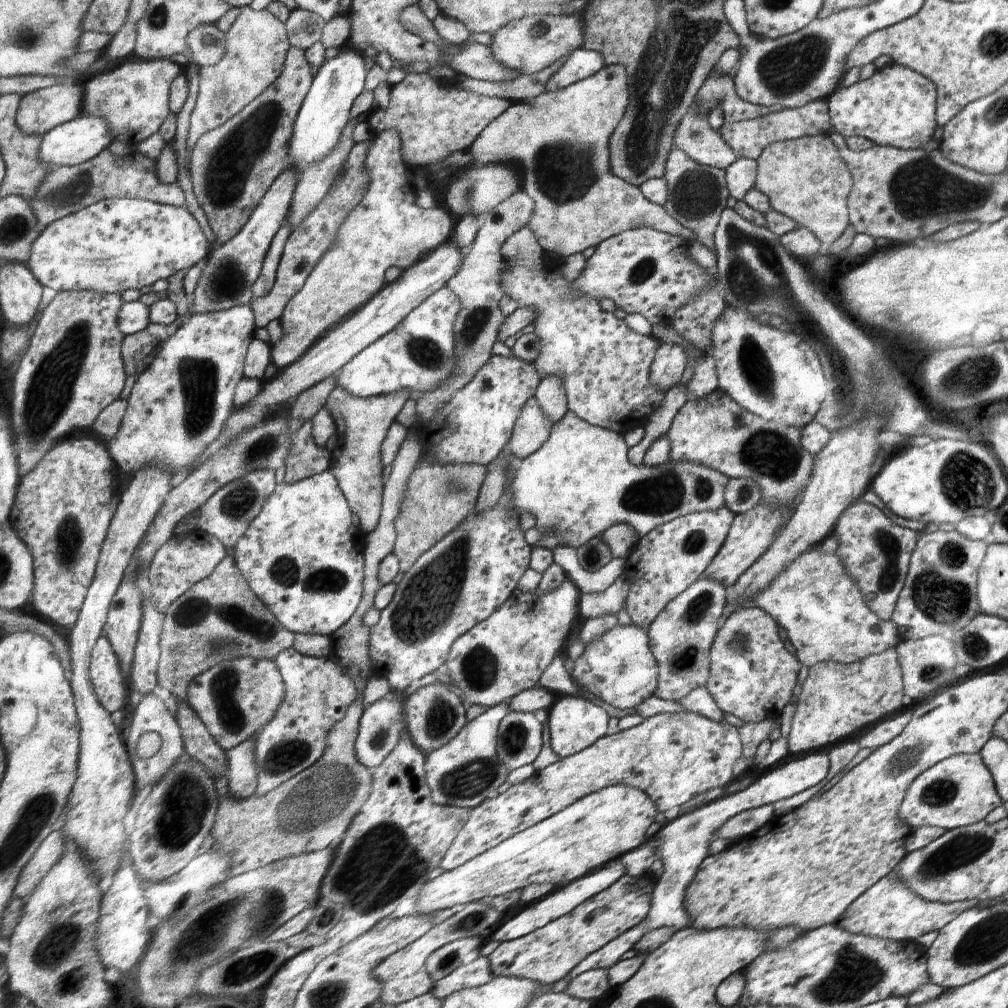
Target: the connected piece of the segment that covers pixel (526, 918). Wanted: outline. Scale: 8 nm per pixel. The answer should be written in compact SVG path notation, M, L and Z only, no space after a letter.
M612 861L606 866L599 868L598 871L592 872L590 875L583 876L582 879L576 879L574 882L557 888L545 896L544 899L537 900L532 904L528 904L526 908L522 908L518 914L510 916L496 929L495 935L490 937L490 940L496 942L506 943L512 939L519 939L521 936L530 935L531 932L539 928L546 927L548 923L553 920L559 919L562 915L567 915L573 908L579 906L591 899L594 895L598 895L601 890L606 890L611 884L614 884L617 879L622 878L626 874L626 866L620 861Z

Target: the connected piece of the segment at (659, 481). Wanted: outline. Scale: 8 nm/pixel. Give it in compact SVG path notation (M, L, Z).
M569 410L560 422L551 428L551 436L534 455L521 459L520 468L510 482L510 494L514 508L530 512L536 520L536 528L548 530L535 546L554 550L560 544L577 549L590 543L607 528L616 524L630 524L640 538L656 527L675 518L702 511L715 511L725 505L724 488L729 478L708 466L692 462L668 462L660 466L636 466L630 459L630 448L621 433L604 429L580 420Z

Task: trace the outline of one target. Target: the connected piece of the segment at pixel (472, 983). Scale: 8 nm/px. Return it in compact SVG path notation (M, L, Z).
M480 956L478 960L472 960L472 964L464 964L463 967L456 968L446 979L435 981L435 986L429 994L443 1000L463 988L484 986L490 980L494 980L494 977L489 960L485 956Z

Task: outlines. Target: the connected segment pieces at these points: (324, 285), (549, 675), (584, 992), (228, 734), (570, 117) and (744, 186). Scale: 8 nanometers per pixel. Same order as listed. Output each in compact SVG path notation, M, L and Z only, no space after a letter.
M396 130L372 137L366 158L370 177L367 191L338 228L334 246L316 264L279 318L282 337L271 344L272 363L279 370L302 359L324 334L378 295L386 286L386 272L391 267L405 271L452 236L454 222L442 208L422 210L416 206L416 192L410 190L412 184L404 174L401 150Z
M556 654L554 660L546 667L543 676L538 678L536 687L544 687L550 690L552 694L560 694L560 696L578 696L580 692L575 683L572 682L571 675L564 667L565 654Z
M593 968L570 979L564 994L580 1000L595 1002L604 993L609 992L608 970Z
M244 656L224 661L200 675L191 684L187 703L208 726L216 742L229 751L258 735L275 718L285 698L286 685L275 660Z
M606 65L603 67L602 71L598 71L595 75L589 76L587 79L582 79L578 83L571 84L570 87L566 87L558 91L544 91L542 94L534 98L534 100L520 101L516 103L512 102L511 107L507 108L507 110L504 111L503 114L494 122L488 124L487 128L479 135L479 138L475 140L475 143L472 146L472 158L476 160L476 163L506 163L507 165L512 164L512 166L517 169L517 172L520 175L520 180L523 181L522 190L526 192L528 196L532 197L535 204L530 224L528 226L532 229L532 232L536 233L536 236L542 242L544 252L553 253L554 255L562 256L563 258L572 256L575 253L583 253L587 248L596 247L598 244L614 235L619 235L621 232L638 228L639 226L653 228L660 232L681 236L684 237L684 240L689 242L695 242L698 240L696 233L692 232L692 229L686 228L686 226L680 224L680 221L676 220L675 217L667 211L667 209L659 204L654 204L652 201L649 201L647 197L643 195L642 188L628 184L628 182L622 180L622 178L614 176L614 174L612 174L612 170L610 170L609 140L614 130L616 130L616 126L618 126L618 123L622 120L622 117L626 112L626 107L628 106L629 101L628 89L627 74L626 70L624 70L624 66Z
M739 158L726 168L725 172L730 195L737 201L742 201L755 187L758 178L758 160Z

